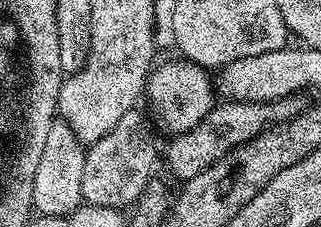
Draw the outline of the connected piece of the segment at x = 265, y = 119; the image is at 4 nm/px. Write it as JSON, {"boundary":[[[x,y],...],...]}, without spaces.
{"boundary":[[[280,97],[278,101],[224,100],[208,111],[192,130],[172,136],[167,141],[167,169],[179,183],[193,179],[203,169],[217,163],[231,149],[251,141],[272,123],[282,123],[300,112],[300,98]]]}

